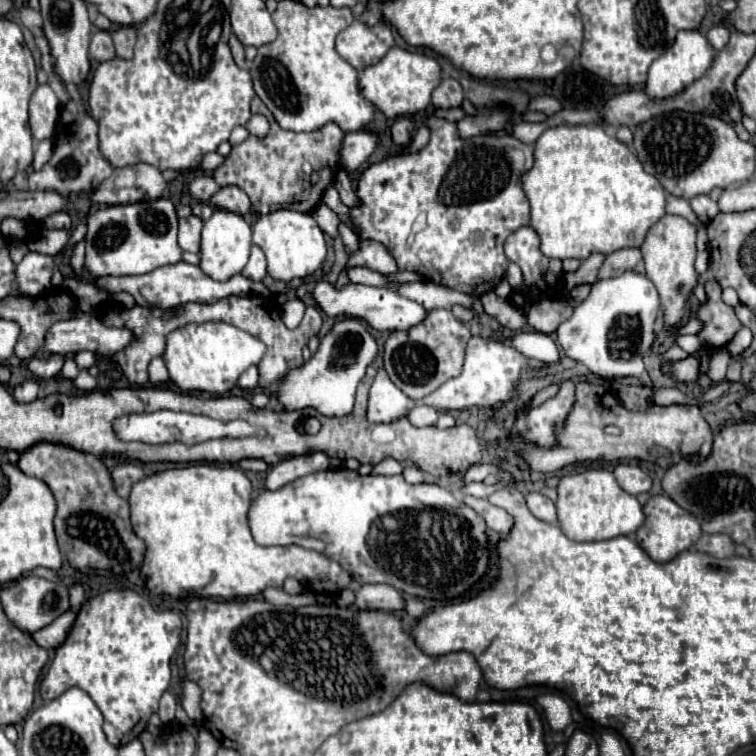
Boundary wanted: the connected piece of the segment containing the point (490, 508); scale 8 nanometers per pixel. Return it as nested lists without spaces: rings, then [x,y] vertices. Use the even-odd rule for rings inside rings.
[[[465,496],[463,502],[467,506],[471,506],[473,510],[477,510],[487,526],[493,530],[493,532],[499,532],[499,534],[509,534],[511,528],[513,528],[513,516],[507,514],[503,508],[499,506],[493,506],[489,500],[481,500],[481,498],[473,498],[473,496]]]

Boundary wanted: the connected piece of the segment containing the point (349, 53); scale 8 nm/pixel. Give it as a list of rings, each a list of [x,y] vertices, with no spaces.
[[[353,20],[337,36],[339,56],[345,58],[357,72],[363,72],[371,64],[377,64],[391,46],[395,46],[395,40],[387,22],[367,26],[359,20]]]

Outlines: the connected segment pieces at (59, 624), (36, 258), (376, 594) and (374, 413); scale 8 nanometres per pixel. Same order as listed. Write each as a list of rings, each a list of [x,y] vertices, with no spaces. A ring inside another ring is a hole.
[[[67,610],[67,612],[61,614],[57,620],[53,620],[53,624],[37,630],[37,632],[33,634],[33,640],[35,640],[39,646],[47,648],[47,650],[57,648],[57,646],[67,638],[67,634],[69,634],[69,630],[71,630],[71,626],[73,626],[73,622],[75,622],[75,616],[77,616],[77,614],[75,614],[73,610]]]
[[[29,252],[17,266],[19,290],[27,296],[39,296],[51,286],[55,258],[39,252]]]
[[[365,584],[357,592],[355,606],[359,610],[405,610],[405,598],[399,590],[385,584]]]
[[[379,368],[377,378],[369,392],[369,422],[393,422],[407,416],[419,402],[409,400],[387,376],[385,368]]]

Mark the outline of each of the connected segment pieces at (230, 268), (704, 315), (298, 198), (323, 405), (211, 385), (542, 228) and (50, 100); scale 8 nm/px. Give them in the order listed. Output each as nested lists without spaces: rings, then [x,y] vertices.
[[[217,208],[203,226],[201,252],[199,252],[201,270],[207,276],[211,276],[213,280],[225,282],[243,270],[243,266],[247,264],[247,258],[249,258],[249,250],[251,250],[251,226],[245,222],[245,218],[235,212]]]
[[[715,280],[705,282],[705,290],[709,300],[707,304],[701,306],[697,314],[705,324],[699,336],[707,340],[709,346],[719,348],[719,346],[725,346],[735,336],[735,332],[741,328],[741,322],[735,316],[733,308],[721,300],[721,286]]]
[[[259,96],[253,98],[253,114],[267,116],[271,132],[265,138],[249,136],[243,144],[233,146],[227,160],[213,172],[213,178],[221,186],[239,186],[251,198],[255,214],[269,214],[281,208],[311,214],[339,168],[339,150],[345,132],[335,124],[327,124],[315,132],[283,130]]]
[[[343,318],[321,338],[321,344],[313,358],[299,368],[289,370],[275,390],[277,402],[283,410],[315,408],[323,416],[347,416],[355,404],[355,390],[365,370],[377,356],[377,342],[367,332],[367,326],[357,318]]]
[[[205,322],[187,324],[177,328],[177,332],[171,332],[163,360],[169,368],[171,382],[175,382],[181,390],[221,394],[231,390],[249,366],[257,366],[265,356],[265,350],[267,348],[261,340],[241,328],[227,322]]]
[[[599,124],[553,126],[535,142],[535,164],[521,176],[531,204],[531,228],[539,234],[541,252],[549,258],[585,260],[595,252],[611,254],[643,244],[649,228],[665,216],[665,190],[649,176],[635,154],[617,138],[605,134]]]
[[[49,84],[37,86],[29,100],[29,126],[37,140],[45,140],[55,132],[59,118],[59,98]]]

